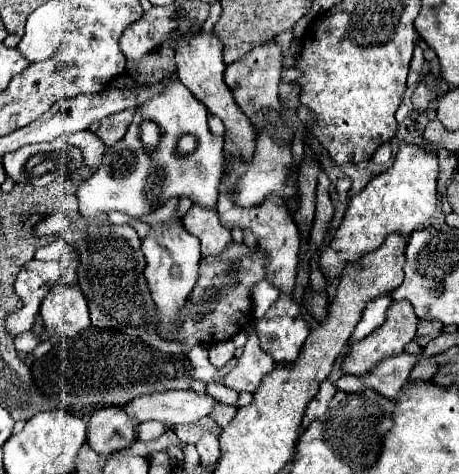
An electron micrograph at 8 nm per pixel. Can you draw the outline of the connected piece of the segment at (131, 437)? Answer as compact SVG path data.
M103 407L89 417L87 443L101 455L129 449L137 441L137 425L139 421L123 409Z

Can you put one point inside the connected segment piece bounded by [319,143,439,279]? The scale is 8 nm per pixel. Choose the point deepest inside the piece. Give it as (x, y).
(400, 200)

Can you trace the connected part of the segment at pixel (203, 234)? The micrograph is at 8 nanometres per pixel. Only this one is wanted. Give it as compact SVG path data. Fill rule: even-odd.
M193 205L183 215L183 225L191 235L199 239L203 255L219 255L231 241L231 231L219 223L215 209L203 209L203 205Z

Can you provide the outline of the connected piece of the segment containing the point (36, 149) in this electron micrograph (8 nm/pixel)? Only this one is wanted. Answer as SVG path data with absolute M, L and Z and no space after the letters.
M61 137L61 139L55 139L55 141L35 143L35 145L21 147L13 153L5 153L3 165L5 165L7 177L13 179L15 183L29 183L29 185L35 185L35 187L45 187L45 185L53 183L55 179L77 171L83 165L83 157L81 157L81 151L77 147L67 145L67 141Z

